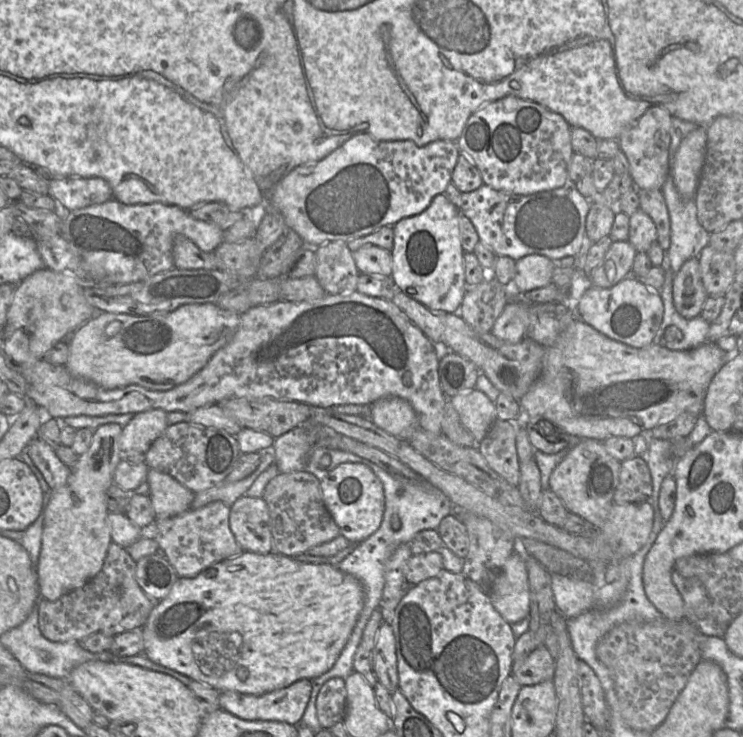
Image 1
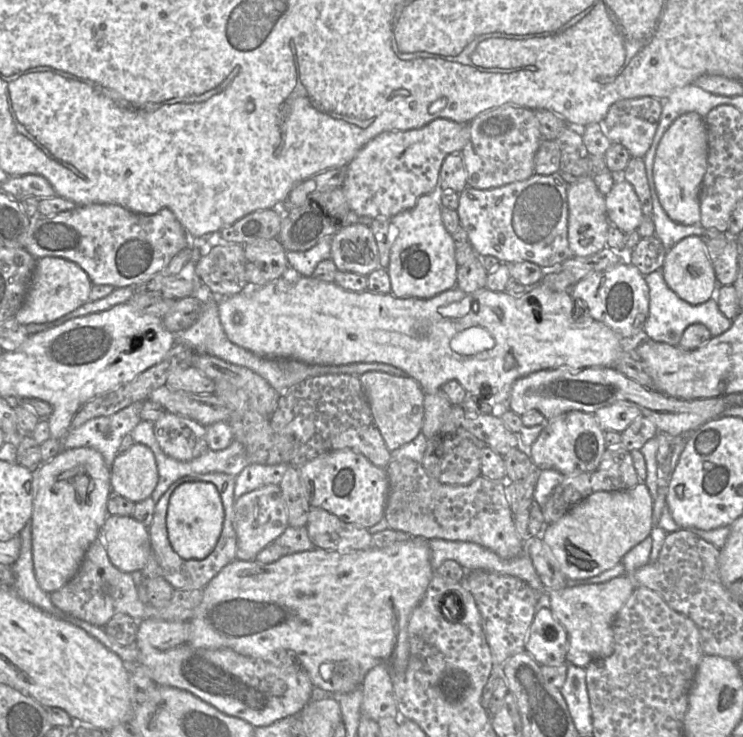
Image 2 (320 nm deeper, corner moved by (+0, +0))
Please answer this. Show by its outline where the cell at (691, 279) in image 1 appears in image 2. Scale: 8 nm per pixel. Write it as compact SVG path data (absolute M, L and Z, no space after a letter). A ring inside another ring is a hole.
M690 235L678 241L670 250L666 251L661 267L663 278L668 287L684 301L697 305L711 298L716 286L716 277L701 238Z

